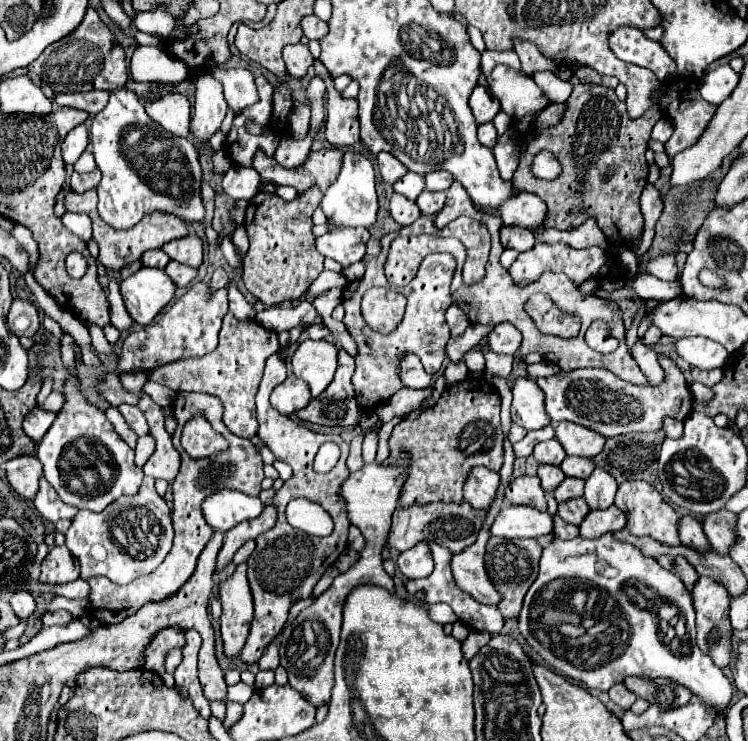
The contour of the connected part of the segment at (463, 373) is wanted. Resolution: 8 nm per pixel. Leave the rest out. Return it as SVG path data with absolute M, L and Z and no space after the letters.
M466 354L459 363L450 363L445 369L444 376L447 381L447 385L452 385L454 383L458 383L467 379L468 369L465 365L465 356Z

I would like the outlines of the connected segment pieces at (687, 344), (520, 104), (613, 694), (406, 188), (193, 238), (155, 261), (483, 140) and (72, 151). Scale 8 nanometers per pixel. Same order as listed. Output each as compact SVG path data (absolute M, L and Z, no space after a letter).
M683 337L675 341L675 351L691 367L711 371L727 363L727 349L707 337Z
M499 65L493 69L487 81L491 93L501 103L501 111L505 111L515 123L523 115L537 113L547 105L547 99L541 93L541 89L523 71L513 71L505 65Z
M623 683L613 685L613 687L609 689L609 697L611 697L619 707L623 707L623 709L629 709L629 707L635 703L635 699L637 699L637 695L631 693Z
M409 171L405 177L401 177L401 179L393 185L393 189L395 189L397 193L401 193L403 197L407 197L409 201L415 201L415 199L419 197L419 193L425 189L425 179L423 179L421 175Z
M187 235L181 239L173 239L163 245L163 251L173 261L179 261L179 263L185 263L191 267L199 267L203 261L203 243L201 243L199 235Z
M153 249L153 251L147 251L143 257L141 257L143 265L147 267L157 267L157 269L165 269L165 265L169 263L169 257L161 251L161 249Z
M483 123L483 125L479 125L479 129L477 129L477 139L479 139L481 145L493 147L495 141L497 141L497 131L495 131L493 123Z
M77 125L61 143L61 153L65 165L75 165L75 161L81 157L81 153L89 145L89 131L85 125Z

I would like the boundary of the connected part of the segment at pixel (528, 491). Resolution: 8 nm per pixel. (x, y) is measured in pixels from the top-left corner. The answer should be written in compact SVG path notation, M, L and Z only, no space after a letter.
M529 475L517 477L515 481L511 481L505 491L505 499L511 505L529 505L539 511L547 509L545 491L541 487L541 481L537 477L529 477Z

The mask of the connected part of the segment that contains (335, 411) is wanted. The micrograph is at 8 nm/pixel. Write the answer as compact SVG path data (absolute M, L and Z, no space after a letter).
M339 349L339 367L337 367L335 379L329 383L327 391L323 391L323 395L311 399L311 403L307 407L303 407L297 413L297 417L303 421L329 425L329 427L357 425L361 413L357 407L357 401L355 401L353 385L351 385L353 371L355 371L353 357L345 349Z

